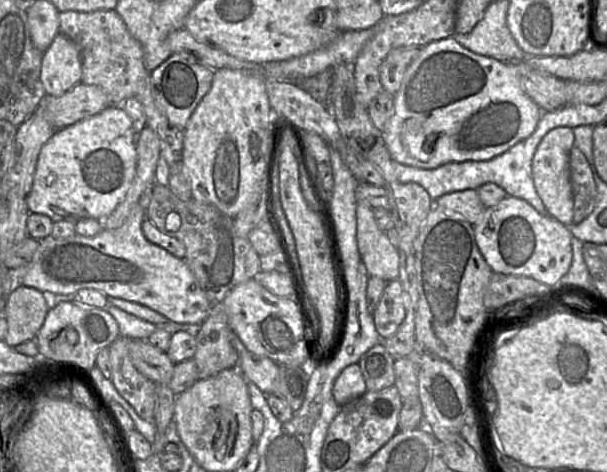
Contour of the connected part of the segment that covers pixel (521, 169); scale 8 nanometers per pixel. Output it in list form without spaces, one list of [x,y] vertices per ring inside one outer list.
[[[567,104],[553,111],[543,112],[534,132],[526,139],[516,143],[504,153],[486,161],[451,162],[434,169],[423,169],[401,164],[393,160],[393,169],[401,183],[417,183],[425,189],[433,201],[441,196],[467,189],[477,190],[486,183],[495,183],[506,191],[507,195],[527,201],[542,215],[549,215],[535,189],[532,175],[532,160],[542,138],[557,127],[575,128],[579,125],[579,112],[573,110],[573,104]]]

